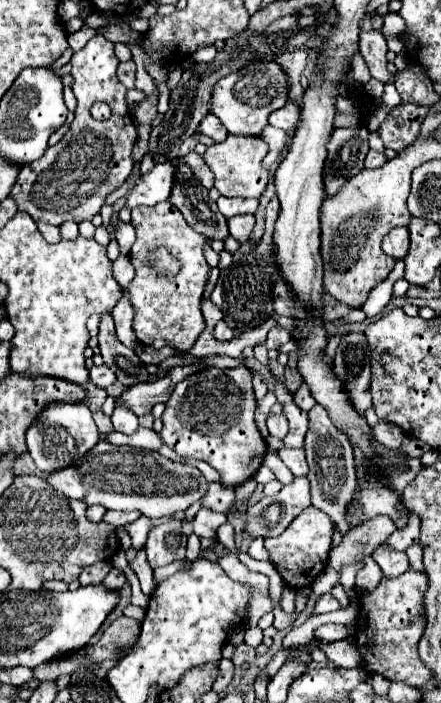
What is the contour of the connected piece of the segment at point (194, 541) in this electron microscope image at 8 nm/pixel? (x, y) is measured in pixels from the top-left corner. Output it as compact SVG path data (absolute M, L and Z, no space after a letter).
M190 535L188 537L188 551L186 551L186 565L182 569L192 567L192 563L198 559L198 555L200 555L200 539L196 535Z

